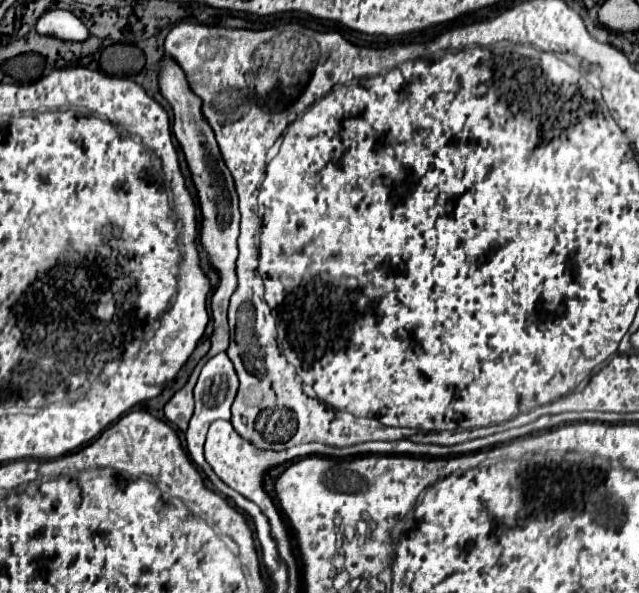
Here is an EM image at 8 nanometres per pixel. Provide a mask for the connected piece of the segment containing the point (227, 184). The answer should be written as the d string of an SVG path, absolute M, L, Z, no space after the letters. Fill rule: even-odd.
M164 57L162 61L162 71L160 71L160 93L164 95L164 99L168 99L168 103L172 105L174 111L174 125L172 131L180 143L180 149L184 153L184 159L188 163L188 171L192 177L192 183L196 187L196 195L198 195L198 203L200 203L200 211L202 211L202 225L200 225L200 243L204 247L204 251L208 253L208 261L210 265L218 271L220 275L220 283L212 293L210 305L212 305L212 319L214 319L214 333L210 337L210 351L198 362L194 368L188 383L176 391L172 395L172 399L164 405L164 415L170 423L174 423L180 431L188 429L188 421L194 413L194 397L192 397L192 389L194 389L204 364L214 357L220 351L228 349L228 319L226 319L226 311L228 311L228 299L236 289L236 257L238 257L238 247L236 247L236 239L238 239L238 223L240 223L240 211L238 211L238 197L236 197L236 189L232 183L232 175L228 171L228 167L222 161L220 149L216 145L214 133L210 129L210 125L204 121L202 113L200 113L200 99L188 89L188 81L182 73L182 69L170 59Z

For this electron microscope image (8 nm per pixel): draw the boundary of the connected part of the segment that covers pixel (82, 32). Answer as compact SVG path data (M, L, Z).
M70 11L44 13L36 23L36 31L62 41L86 41L90 37L84 23L80 23L80 19Z

